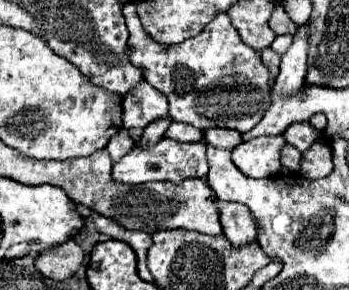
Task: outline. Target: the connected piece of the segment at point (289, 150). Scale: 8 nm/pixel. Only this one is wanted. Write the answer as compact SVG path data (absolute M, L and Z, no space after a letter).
M287 145L283 147L281 151L281 165L291 169L291 171L299 171L299 165L301 165L301 153L293 147L293 145Z

